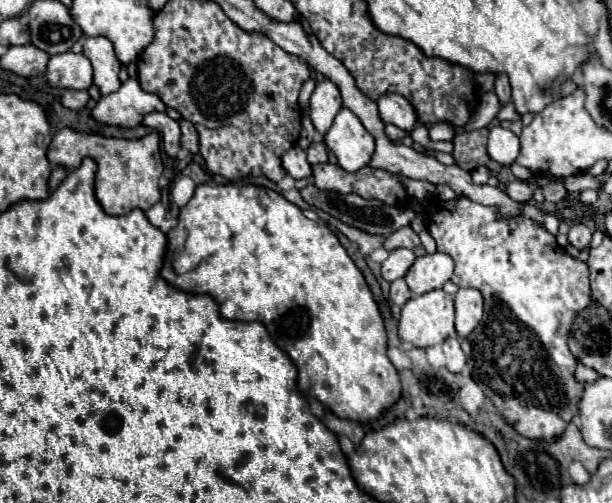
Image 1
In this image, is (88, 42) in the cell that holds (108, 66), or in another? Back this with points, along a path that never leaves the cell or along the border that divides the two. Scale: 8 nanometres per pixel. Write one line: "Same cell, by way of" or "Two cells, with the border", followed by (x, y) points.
Same cell, by way of (101, 53)

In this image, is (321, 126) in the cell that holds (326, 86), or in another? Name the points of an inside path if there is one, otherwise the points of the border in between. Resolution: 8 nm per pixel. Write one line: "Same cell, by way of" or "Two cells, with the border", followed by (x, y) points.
Same cell, by way of (323, 117)

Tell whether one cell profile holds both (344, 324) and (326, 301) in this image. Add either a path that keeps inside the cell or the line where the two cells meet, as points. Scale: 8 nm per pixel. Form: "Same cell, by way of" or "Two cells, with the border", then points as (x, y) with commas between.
Same cell, by way of (342, 322)

